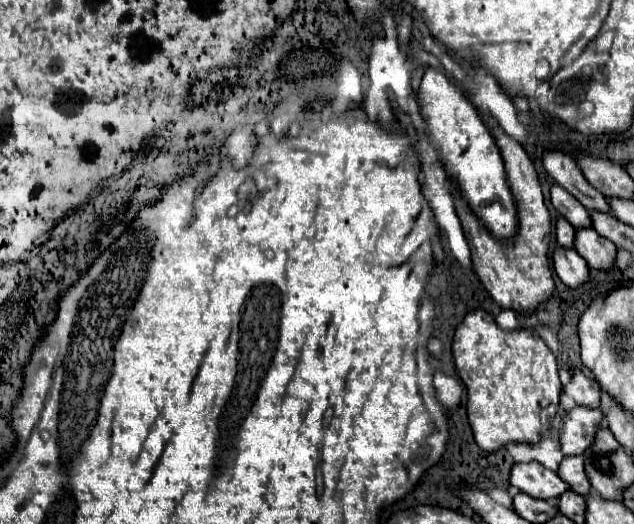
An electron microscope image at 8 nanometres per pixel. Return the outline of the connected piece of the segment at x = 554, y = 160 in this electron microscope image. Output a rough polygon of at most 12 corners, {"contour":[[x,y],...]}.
{"contour":[[544,152],[544,168],[590,212],[612,214],[606,196],[562,152]]}

